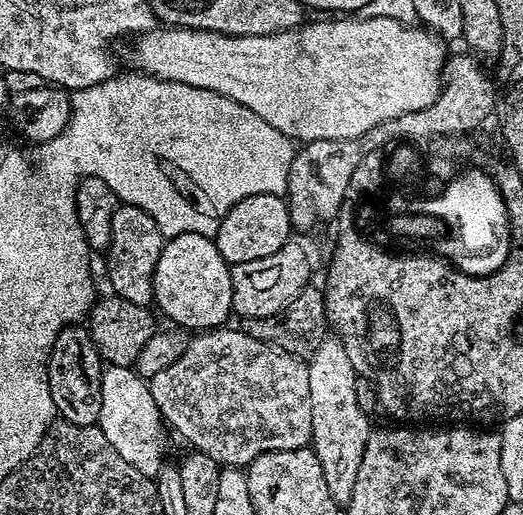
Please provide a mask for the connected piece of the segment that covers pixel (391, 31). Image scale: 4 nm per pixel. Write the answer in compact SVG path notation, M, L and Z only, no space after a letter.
M337 16L334 22L306 21L295 30L284 30L278 34L267 36L255 36L254 34L220 34L214 30L188 30L186 26L162 25L160 28L147 30L143 34L136 35L133 42L133 62L138 71L149 74L155 80L162 82L178 82L191 88L208 88L211 92L219 92L219 96L227 96L243 108L251 108L255 116L267 120L271 128L275 128L284 134L286 138L292 138L298 143L314 142L315 140L347 140L363 136L371 128L383 124L392 118L403 116L407 112L415 112L435 104L435 100L441 95L443 75L447 53L445 54L446 39L436 32L430 32L420 25L401 23L397 19L387 18L363 18L360 16Z

